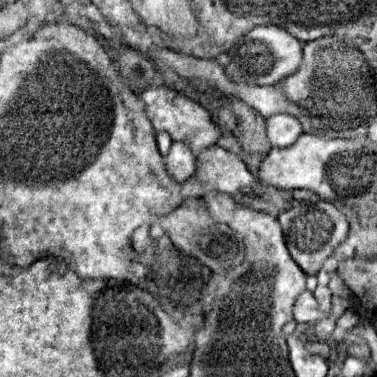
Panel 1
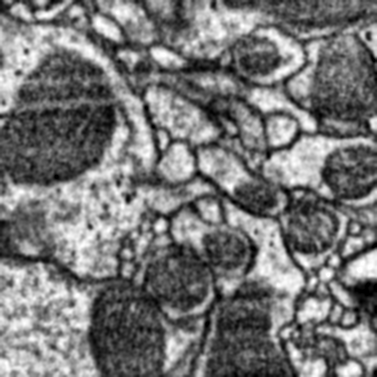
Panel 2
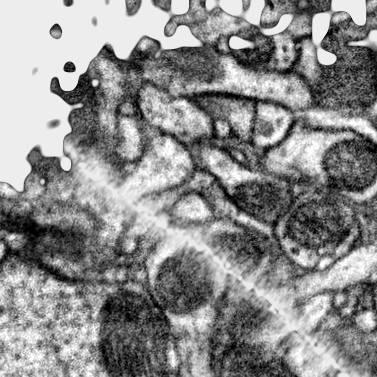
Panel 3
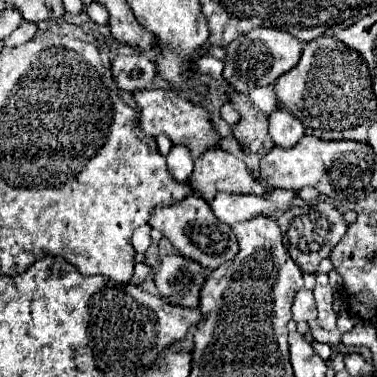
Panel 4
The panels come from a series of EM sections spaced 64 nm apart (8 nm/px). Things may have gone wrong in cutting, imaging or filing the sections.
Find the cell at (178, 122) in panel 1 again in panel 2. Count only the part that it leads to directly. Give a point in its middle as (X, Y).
(186, 122)

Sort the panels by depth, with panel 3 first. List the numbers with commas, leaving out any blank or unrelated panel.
3, 2, 1, 4

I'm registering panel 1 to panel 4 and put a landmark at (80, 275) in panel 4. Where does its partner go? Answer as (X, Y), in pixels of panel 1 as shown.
(80, 275)

